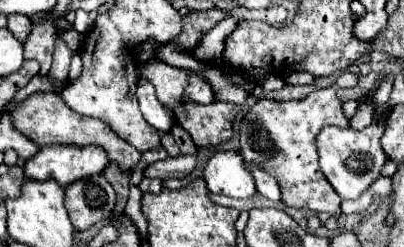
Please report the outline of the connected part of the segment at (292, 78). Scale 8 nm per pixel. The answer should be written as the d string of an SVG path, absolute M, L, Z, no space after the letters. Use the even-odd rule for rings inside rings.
M295 72L295 74L287 74L285 78L283 78L287 84L311 84L311 82L315 82L315 76L313 74L309 74L309 72Z

